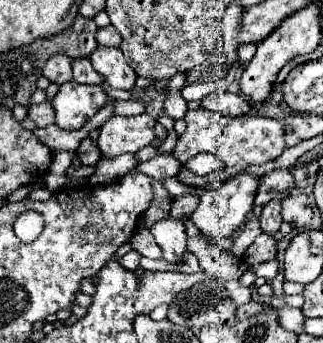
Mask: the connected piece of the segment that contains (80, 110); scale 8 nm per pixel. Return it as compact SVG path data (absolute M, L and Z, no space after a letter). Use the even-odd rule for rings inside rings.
M76 81L60 85L56 97L52 99L56 111L56 125L68 131L80 129L108 101L110 95L102 85L82 85Z

